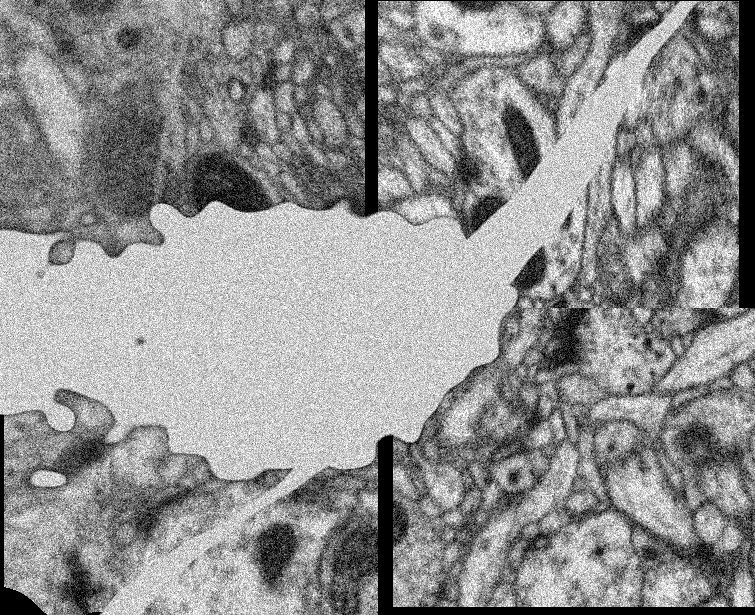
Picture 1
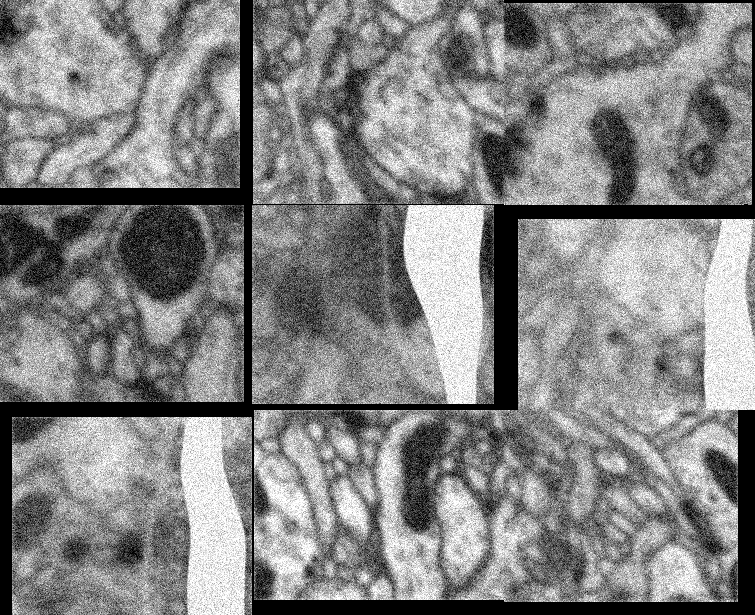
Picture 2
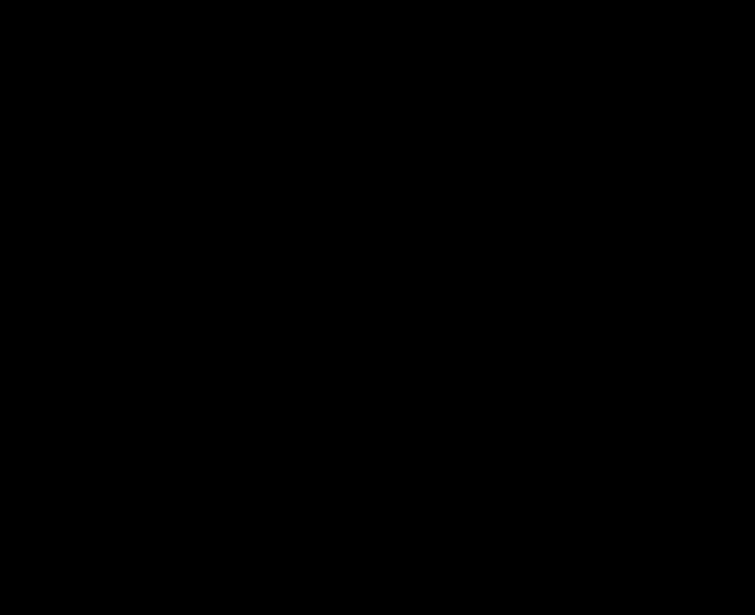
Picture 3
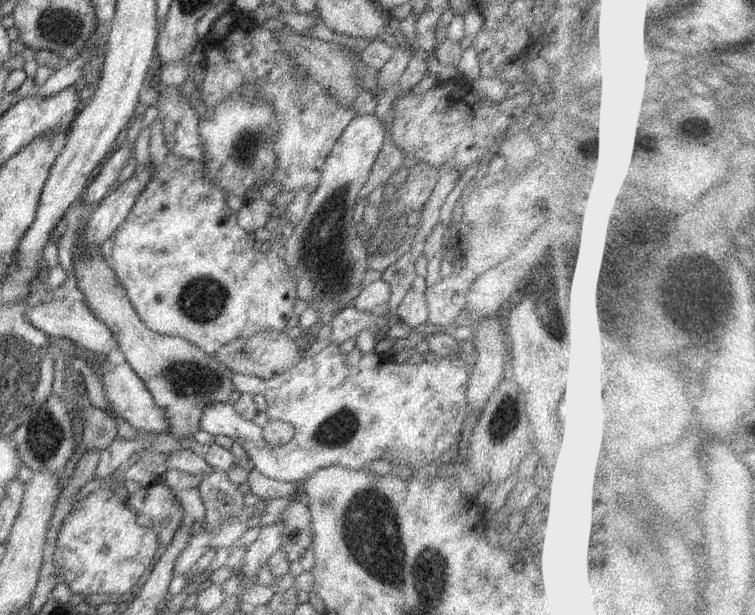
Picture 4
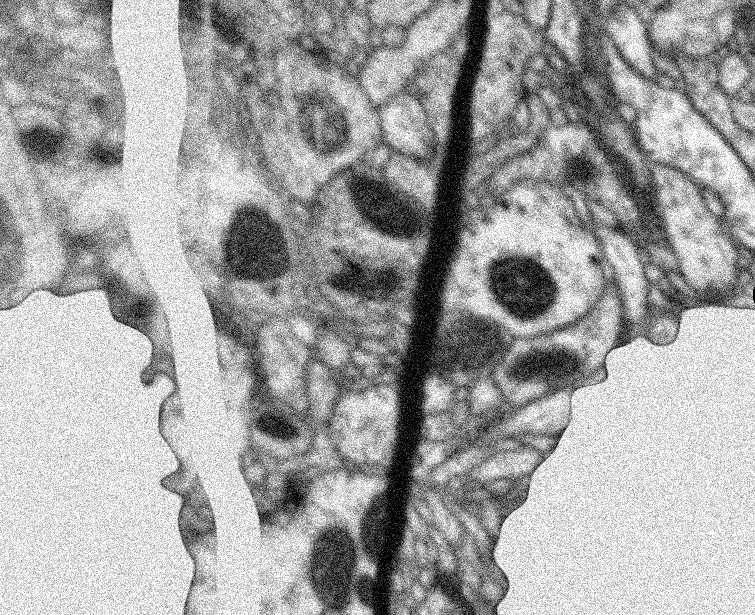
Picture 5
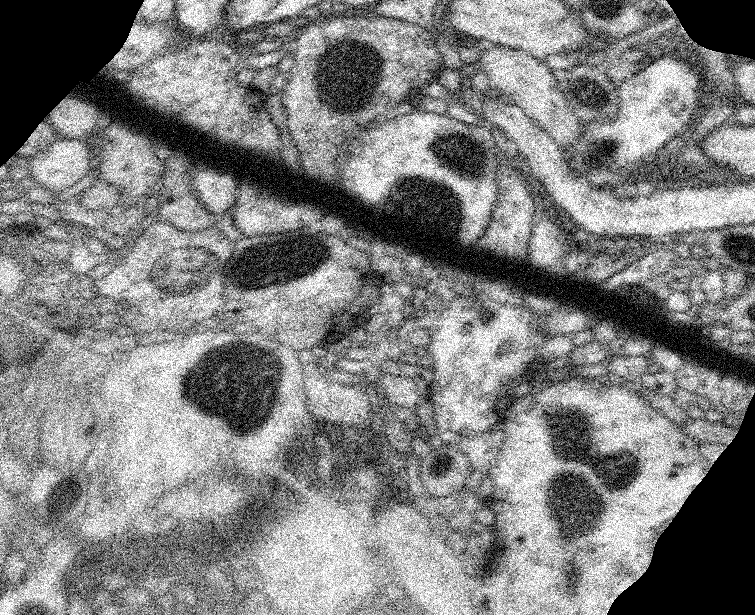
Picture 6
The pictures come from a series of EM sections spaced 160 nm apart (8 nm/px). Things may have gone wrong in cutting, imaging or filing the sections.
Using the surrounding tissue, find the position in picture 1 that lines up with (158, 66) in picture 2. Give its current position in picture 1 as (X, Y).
(660, 369)

